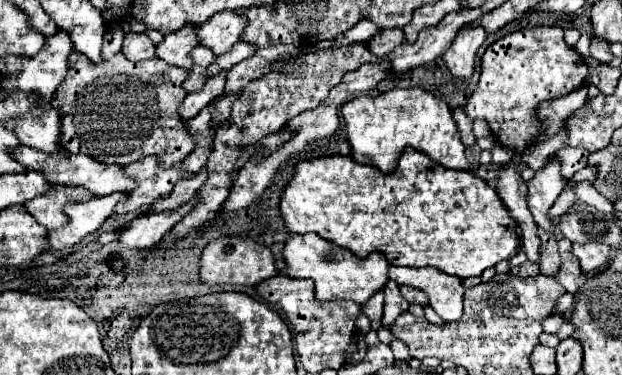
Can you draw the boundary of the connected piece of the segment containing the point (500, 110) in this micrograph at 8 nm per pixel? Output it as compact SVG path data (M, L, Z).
M560 26L518 30L496 40L482 56L480 82L468 98L466 114L488 120L496 140L510 150L522 152L536 140L536 106L542 100L564 96L584 84L586 62L574 48L566 46L562 34Z

